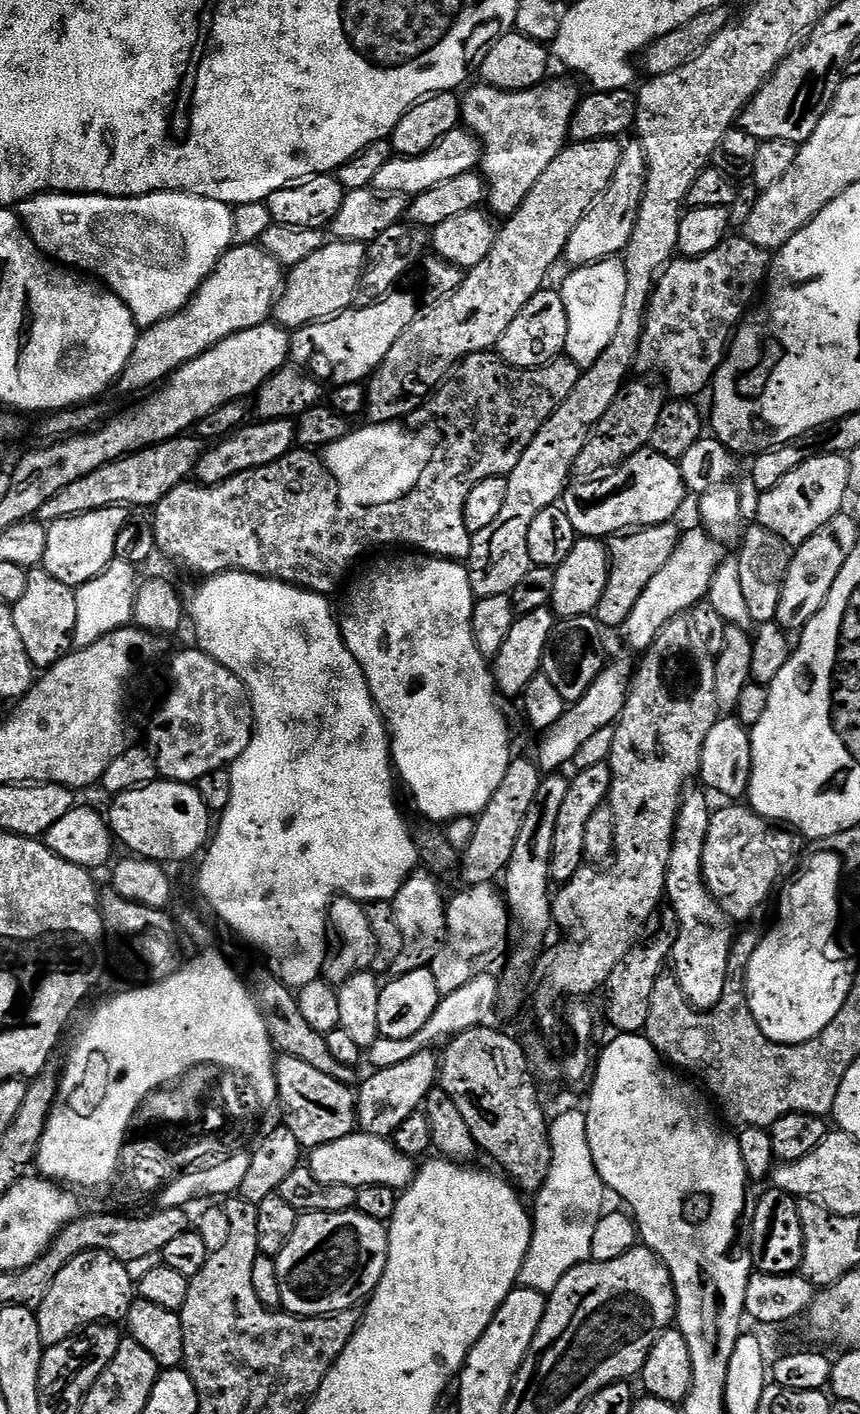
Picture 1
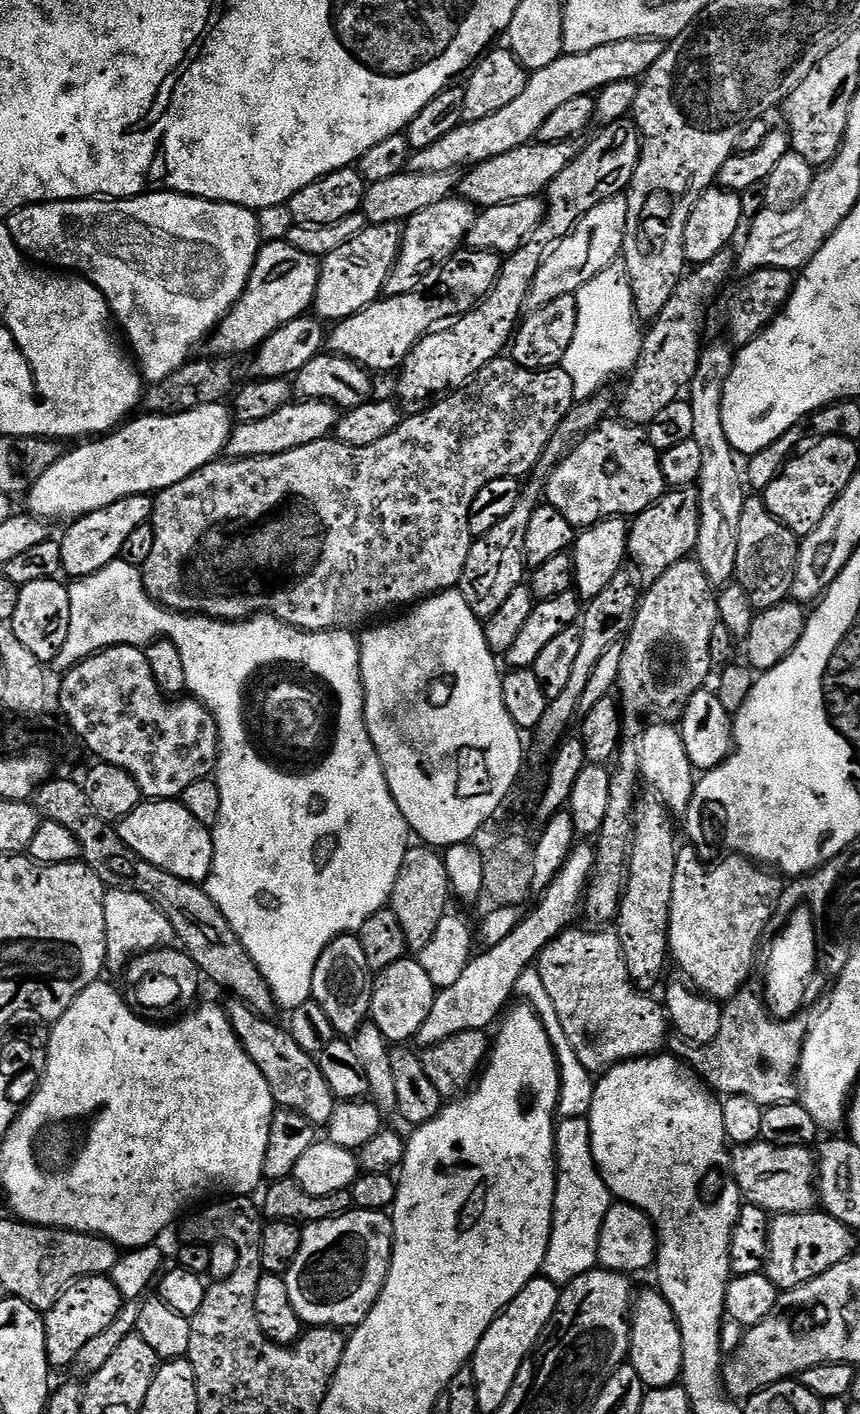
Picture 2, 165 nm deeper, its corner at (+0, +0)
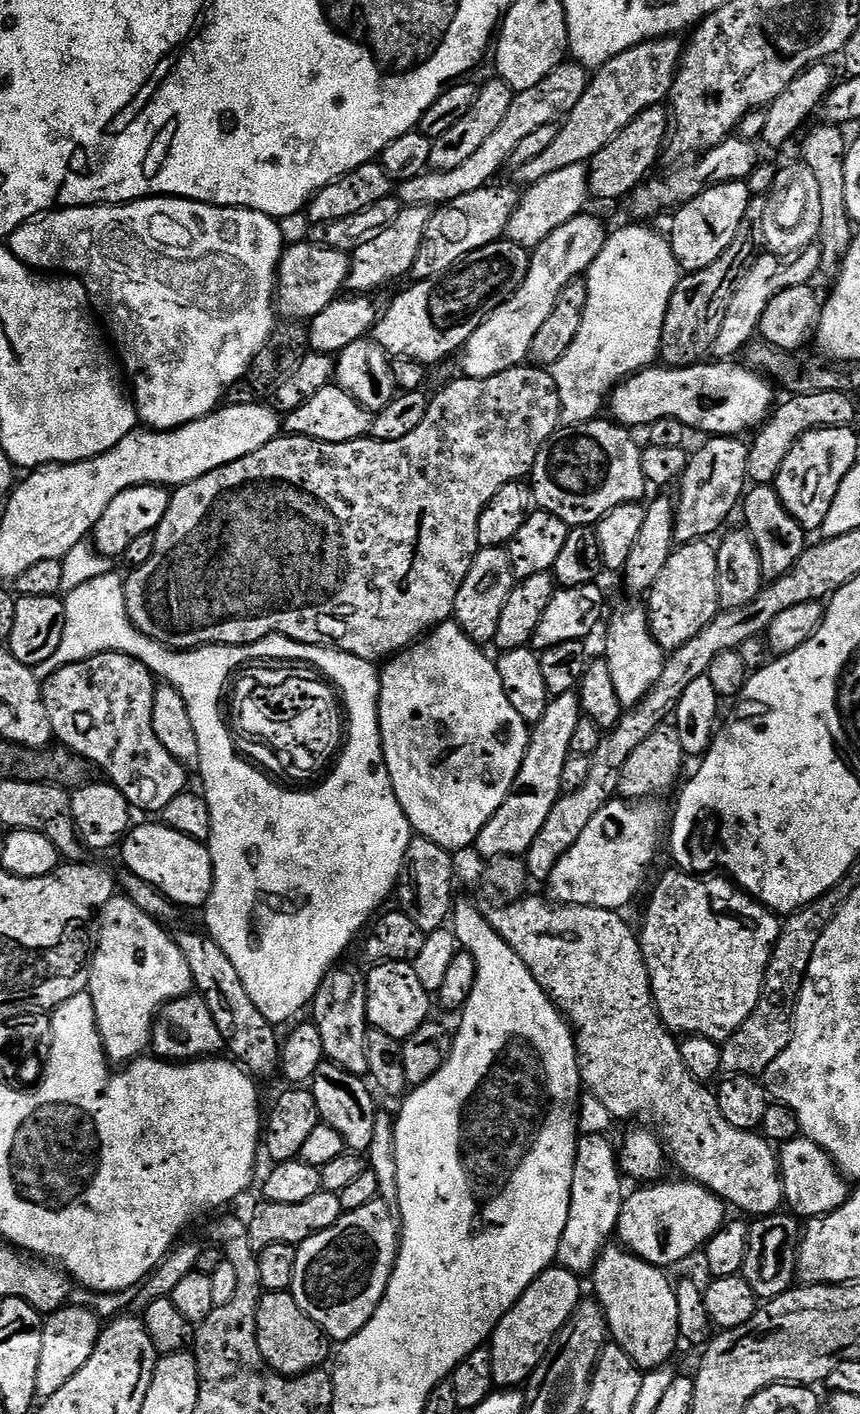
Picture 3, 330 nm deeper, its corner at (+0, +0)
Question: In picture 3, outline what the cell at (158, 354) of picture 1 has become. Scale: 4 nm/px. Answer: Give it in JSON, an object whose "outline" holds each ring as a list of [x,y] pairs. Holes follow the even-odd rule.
{"outline":[[[305,242],[287,245],[278,273],[279,315],[296,322],[308,322],[313,316],[322,314],[322,310],[326,310],[326,306],[330,306],[330,302],[345,291],[351,265],[349,253],[325,248],[322,244]]]}

